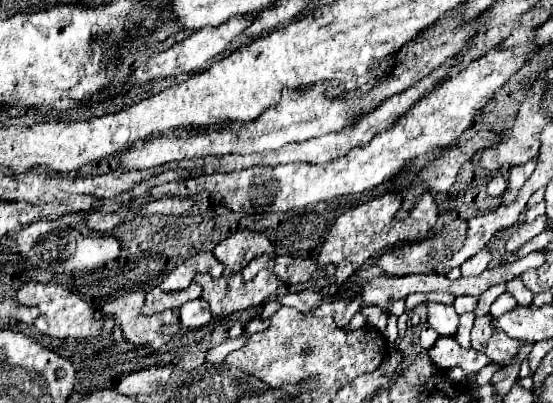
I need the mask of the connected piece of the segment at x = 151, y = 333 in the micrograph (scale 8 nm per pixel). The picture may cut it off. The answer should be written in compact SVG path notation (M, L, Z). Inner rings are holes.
M127 292L118 298L106 302L104 310L110 316L120 320L122 332L136 346L150 346L158 350L162 344L170 342L172 336L180 330L178 312L162 312L156 316L144 316L141 308L145 303L144 292Z

